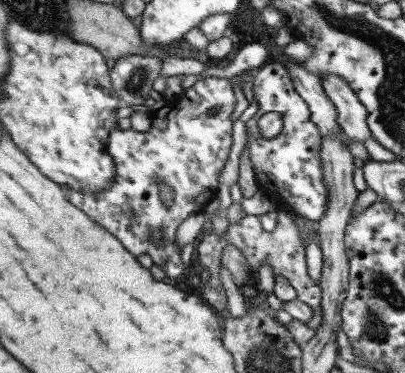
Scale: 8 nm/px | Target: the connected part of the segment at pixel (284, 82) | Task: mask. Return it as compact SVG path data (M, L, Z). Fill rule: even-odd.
M275 59L258 69L253 79L252 94L258 108L244 127L258 186L267 192L276 210L291 210L297 216L317 223L326 210L327 184L322 176L321 134L310 118L307 102L297 93L285 67ZM267 113L282 121L281 131L269 139L261 133L257 124Z

